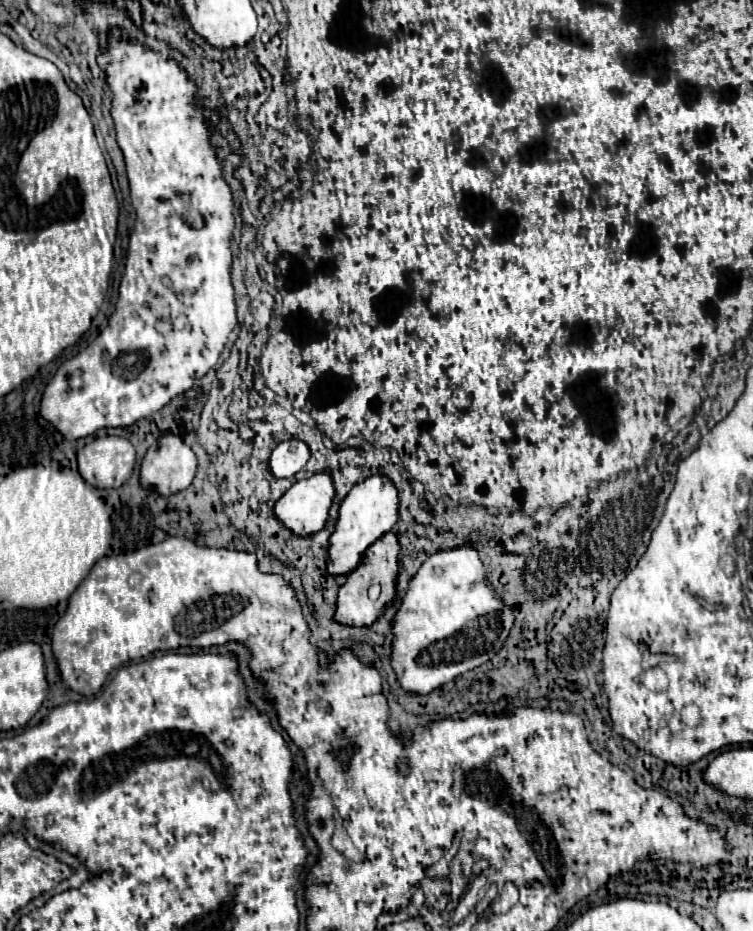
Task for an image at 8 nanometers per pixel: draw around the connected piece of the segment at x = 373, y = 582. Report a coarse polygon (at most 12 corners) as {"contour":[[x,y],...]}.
{"contour":[[397,536],[365,550],[339,590],[339,624],[371,626],[395,596]]}

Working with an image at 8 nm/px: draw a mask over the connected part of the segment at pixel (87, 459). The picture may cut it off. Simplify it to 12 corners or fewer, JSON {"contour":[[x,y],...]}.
{"contour":[[119,436],[77,452],[79,474],[95,488],[119,488],[135,448]]}

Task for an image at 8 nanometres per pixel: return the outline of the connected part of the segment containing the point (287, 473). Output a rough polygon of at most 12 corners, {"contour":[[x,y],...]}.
{"contour":[[301,440],[281,442],[269,458],[273,478],[291,478],[307,464]]}

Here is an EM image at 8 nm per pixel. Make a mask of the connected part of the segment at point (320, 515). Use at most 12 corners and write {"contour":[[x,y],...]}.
{"contour":[[327,472],[295,482],[273,506],[295,536],[317,534],[333,502]]}

